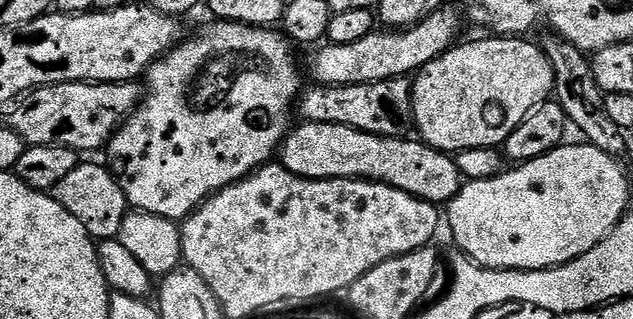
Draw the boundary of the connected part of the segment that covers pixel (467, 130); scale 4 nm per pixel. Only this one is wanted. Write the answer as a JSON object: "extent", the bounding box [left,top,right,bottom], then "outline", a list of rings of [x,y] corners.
{"extent":[411,38,556,154],"outline":[[[488,38],[492,40],[472,40],[469,44],[463,42],[457,43],[455,46],[443,52],[441,56],[435,56],[430,63],[415,73],[412,80],[412,119],[411,123],[416,124],[419,139],[423,143],[428,144],[431,148],[437,148],[439,152],[455,154],[462,150],[474,150],[475,148],[500,148],[506,138],[510,138],[510,134],[518,126],[518,122],[522,122],[522,118],[526,118],[526,114],[530,114],[530,110],[534,110],[534,106],[538,106],[542,101],[549,99],[553,95],[556,80],[554,70],[551,63],[547,60],[546,54],[535,43],[532,44],[528,38]]]}

